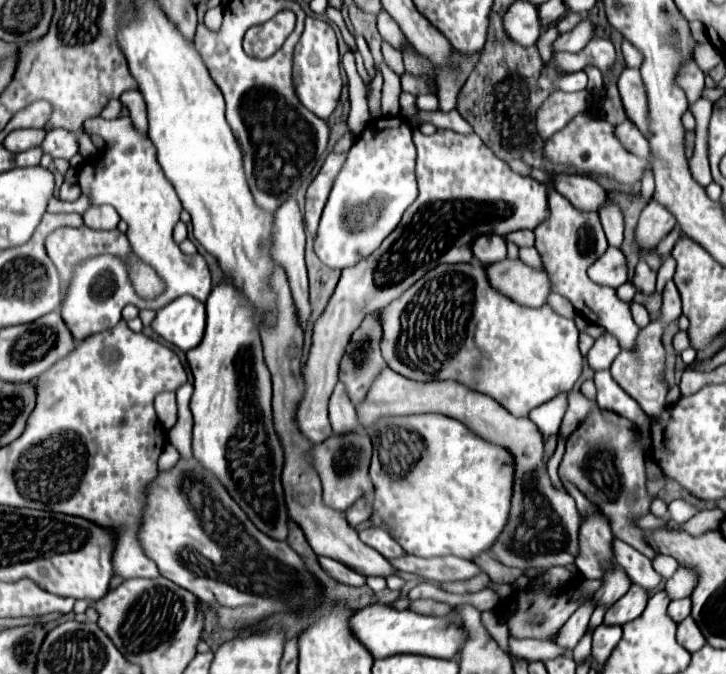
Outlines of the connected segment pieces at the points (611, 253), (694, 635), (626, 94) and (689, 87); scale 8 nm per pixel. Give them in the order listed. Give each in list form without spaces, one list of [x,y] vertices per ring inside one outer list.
[[[608,248],[608,252],[600,256],[596,264],[592,264],[592,270],[588,270],[588,276],[610,288],[618,288],[624,282],[628,282],[628,268],[626,268],[626,258],[622,250]]]
[[[688,616],[688,620],[682,620],[680,624],[678,624],[678,642],[690,652],[690,654],[694,654],[694,652],[698,652],[704,644],[706,644],[706,638],[702,636],[702,632],[700,632],[700,628],[696,626],[696,622],[692,620],[692,616]]]
[[[626,68],[618,80],[618,90],[630,120],[642,132],[648,132],[648,116],[644,116],[644,108],[648,108],[648,102],[644,96],[644,84],[640,80],[640,72],[636,68]]]
[[[696,62],[688,64],[688,68],[684,68],[684,76],[680,76],[680,86],[686,92],[688,104],[694,104],[696,100],[702,98],[702,90],[704,90],[704,74],[702,70],[696,66]]]

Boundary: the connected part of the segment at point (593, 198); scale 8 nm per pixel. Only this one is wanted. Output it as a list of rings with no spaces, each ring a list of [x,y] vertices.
[[[554,176],[552,186],[570,200],[570,204],[580,212],[600,212],[608,202],[608,192],[586,176]]]

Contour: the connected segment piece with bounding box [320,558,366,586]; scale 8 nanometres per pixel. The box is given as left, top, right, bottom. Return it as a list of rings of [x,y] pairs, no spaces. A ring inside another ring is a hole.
[[[320,558],[320,564],[324,566],[324,570],[334,576],[338,582],[344,582],[344,584],[350,584],[350,586],[364,586],[366,584],[366,578],[358,572],[354,572],[352,568],[344,566],[342,562],[338,560],[332,560],[332,558]]]

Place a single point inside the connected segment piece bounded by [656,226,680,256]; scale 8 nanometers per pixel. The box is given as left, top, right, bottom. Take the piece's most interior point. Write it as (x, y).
(667, 243)

